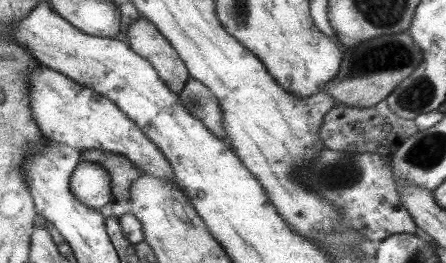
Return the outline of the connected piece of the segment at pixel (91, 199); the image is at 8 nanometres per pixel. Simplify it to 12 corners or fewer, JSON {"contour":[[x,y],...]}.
{"contour":[[80,162],[71,188],[97,210],[114,200],[113,177]]}

